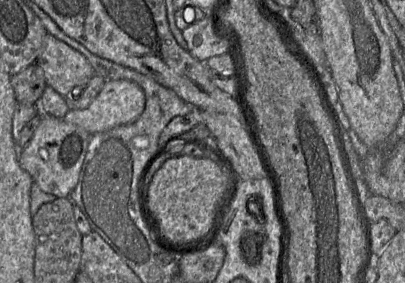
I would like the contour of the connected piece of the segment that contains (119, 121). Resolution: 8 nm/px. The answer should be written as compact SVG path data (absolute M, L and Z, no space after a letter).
M125 79L110 80L106 81L102 90L87 108L69 110L63 119L83 128L90 134L105 132L137 120L144 111L145 101L145 93L136 83Z

